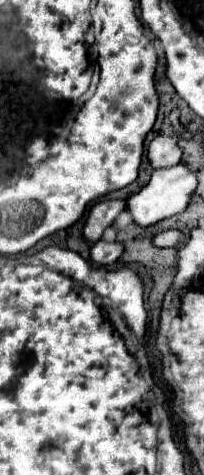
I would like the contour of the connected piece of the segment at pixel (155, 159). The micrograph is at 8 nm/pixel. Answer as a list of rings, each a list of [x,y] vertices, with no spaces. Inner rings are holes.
[[[157,135],[147,149],[147,159],[153,169],[169,169],[181,163],[181,151],[177,147],[177,137]]]

